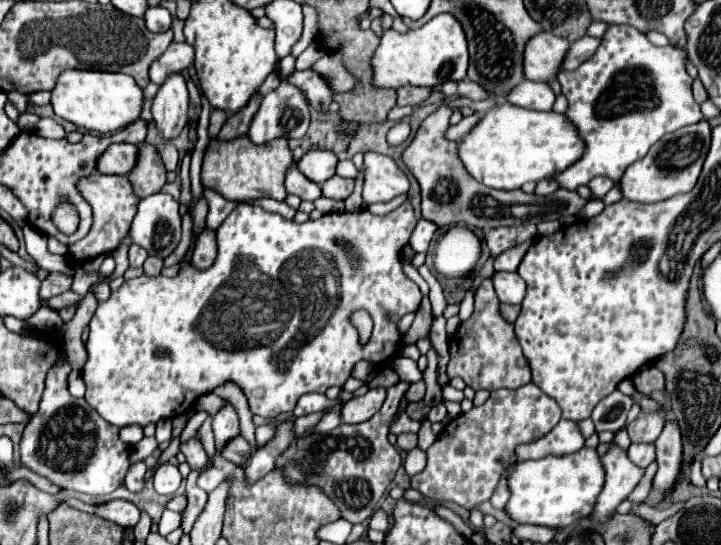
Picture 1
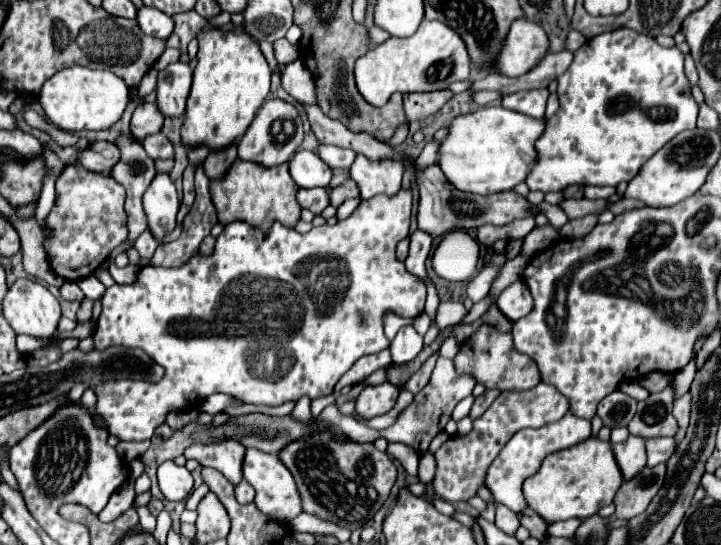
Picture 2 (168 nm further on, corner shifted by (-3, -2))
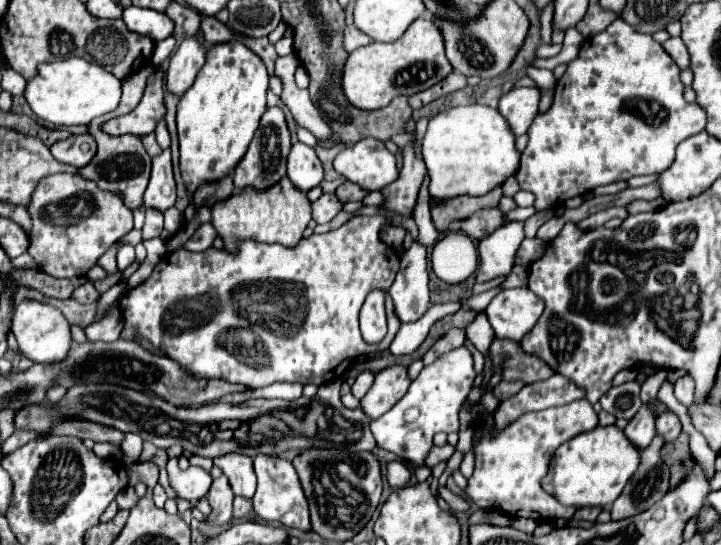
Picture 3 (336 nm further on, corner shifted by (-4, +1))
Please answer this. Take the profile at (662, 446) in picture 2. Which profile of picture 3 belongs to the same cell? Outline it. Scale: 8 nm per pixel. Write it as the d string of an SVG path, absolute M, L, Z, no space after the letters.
M673 412L661 414L657 418L655 426L657 426L657 434L663 438L663 444L669 444L669 442L677 440L677 436L681 434L681 422Z

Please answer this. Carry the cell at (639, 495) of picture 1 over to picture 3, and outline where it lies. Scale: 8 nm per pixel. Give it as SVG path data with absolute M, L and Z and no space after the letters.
M655 436L653 444L641 452L639 468L629 478L625 492L621 492L621 496L611 506L611 520L621 520L645 512L655 502L659 502L665 492L669 492L669 468L659 454L659 446L661 440Z

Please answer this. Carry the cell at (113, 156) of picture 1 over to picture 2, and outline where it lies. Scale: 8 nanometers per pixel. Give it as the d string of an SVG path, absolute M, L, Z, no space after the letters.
M92 141L78 155L78 163L94 173L108 173L118 159L120 159L120 151L110 141Z

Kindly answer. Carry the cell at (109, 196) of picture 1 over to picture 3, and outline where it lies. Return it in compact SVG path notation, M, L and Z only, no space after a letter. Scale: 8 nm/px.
M81 174L47 176L33 192L27 210L33 218L29 254L43 272L55 278L85 276L115 240L133 230L133 212L125 208L121 196L101 190Z

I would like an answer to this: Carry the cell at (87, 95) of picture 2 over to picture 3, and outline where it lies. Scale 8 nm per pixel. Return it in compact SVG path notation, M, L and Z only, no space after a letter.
M73 56L61 62L41 64L37 78L27 82L25 98L39 118L55 126L89 124L93 118L109 114L119 106L121 80L105 68Z

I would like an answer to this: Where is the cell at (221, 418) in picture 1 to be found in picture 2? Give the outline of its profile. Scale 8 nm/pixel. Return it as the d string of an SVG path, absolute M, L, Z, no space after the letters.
M220 441L214 445L190 445L184 451L186 459L196 459L204 467L212 467L220 471L232 485L238 485L242 475L242 461L244 461L244 447L236 441Z

